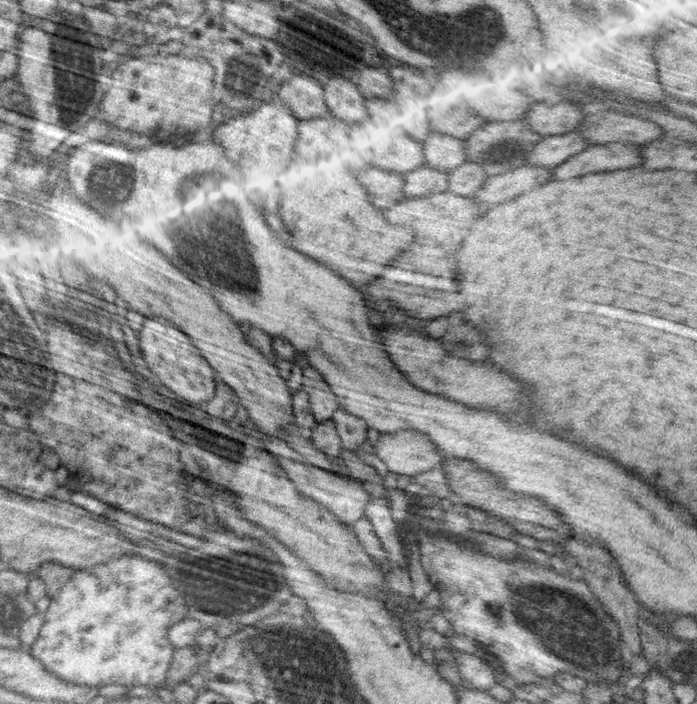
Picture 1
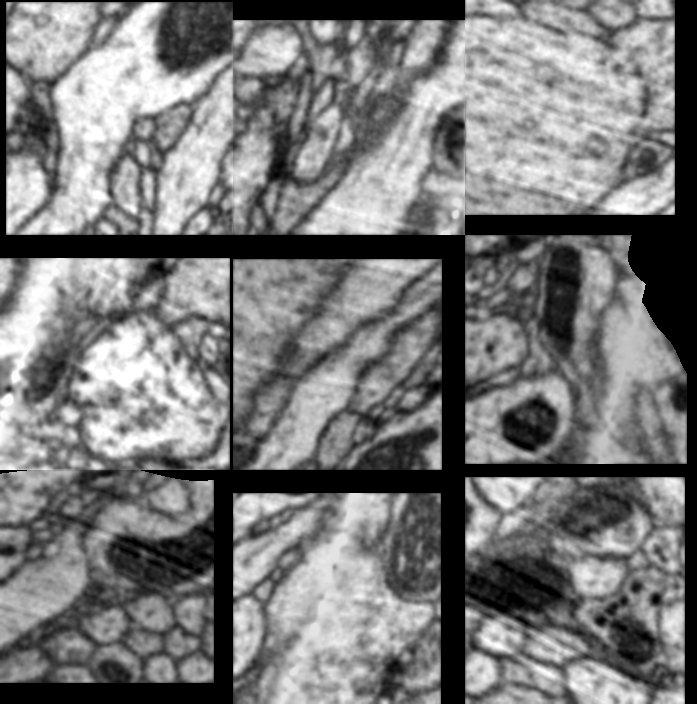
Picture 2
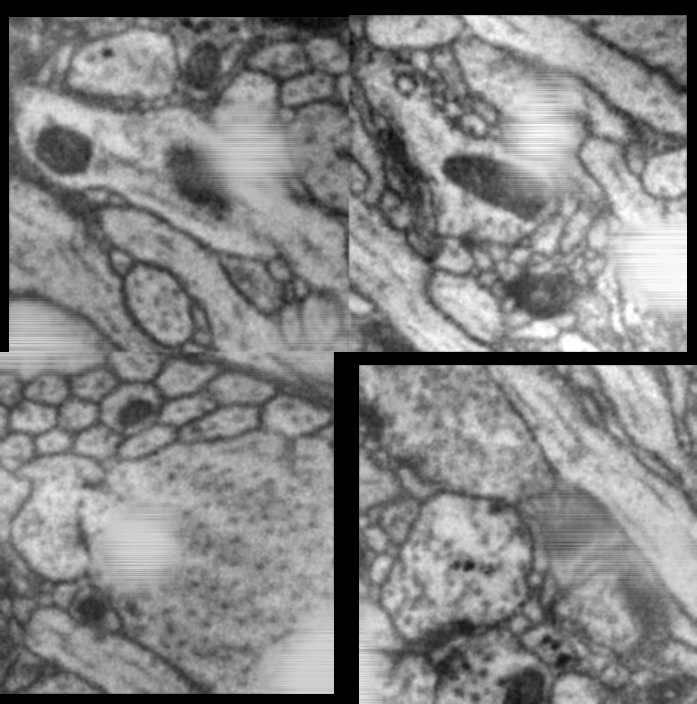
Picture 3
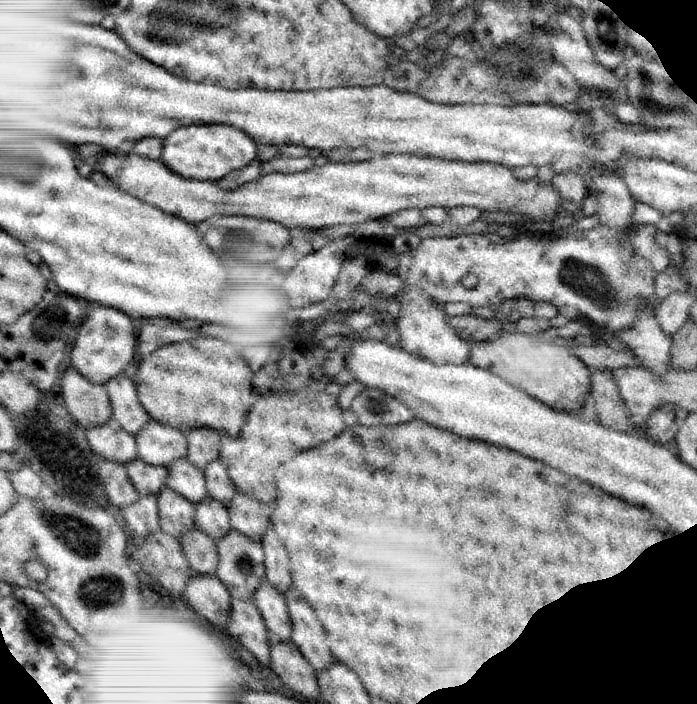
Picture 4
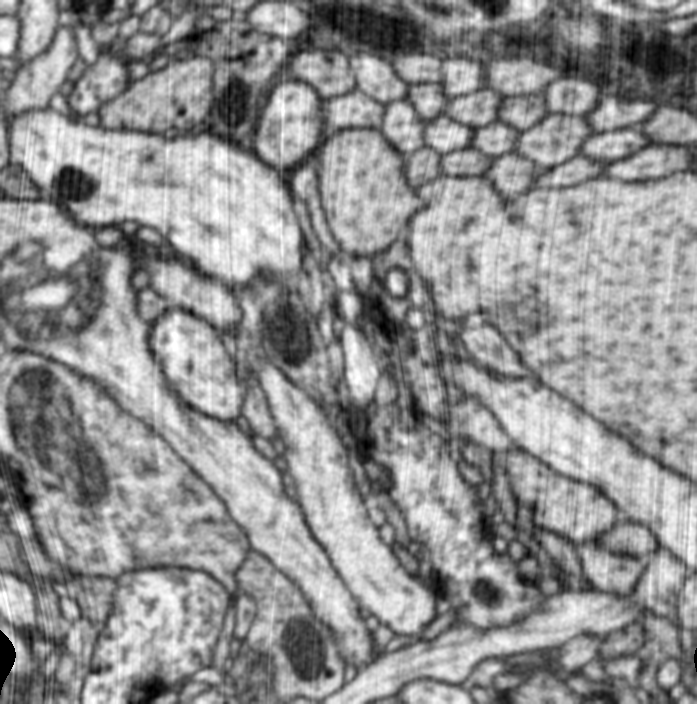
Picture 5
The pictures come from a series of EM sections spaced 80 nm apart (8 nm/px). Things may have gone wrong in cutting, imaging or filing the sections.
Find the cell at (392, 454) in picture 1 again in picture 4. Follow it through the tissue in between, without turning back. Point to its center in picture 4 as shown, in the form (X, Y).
(424, 328)

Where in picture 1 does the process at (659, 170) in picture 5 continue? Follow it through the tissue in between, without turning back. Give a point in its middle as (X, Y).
(614, 157)

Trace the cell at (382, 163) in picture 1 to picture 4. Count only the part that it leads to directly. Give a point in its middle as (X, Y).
(184, 478)

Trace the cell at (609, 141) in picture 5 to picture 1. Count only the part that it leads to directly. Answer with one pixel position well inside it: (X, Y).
(554, 149)

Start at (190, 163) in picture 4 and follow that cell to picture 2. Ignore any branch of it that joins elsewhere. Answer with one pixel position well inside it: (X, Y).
(238, 632)

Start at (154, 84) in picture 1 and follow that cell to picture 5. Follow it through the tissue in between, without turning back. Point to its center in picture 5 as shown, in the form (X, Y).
(181, 94)

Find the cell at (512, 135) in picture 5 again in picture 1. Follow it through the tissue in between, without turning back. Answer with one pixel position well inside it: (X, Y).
(441, 152)

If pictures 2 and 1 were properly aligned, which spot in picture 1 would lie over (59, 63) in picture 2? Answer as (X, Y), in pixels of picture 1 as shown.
(340, 266)

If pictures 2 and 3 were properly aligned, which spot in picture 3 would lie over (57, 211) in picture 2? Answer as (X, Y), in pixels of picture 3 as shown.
(25, 660)

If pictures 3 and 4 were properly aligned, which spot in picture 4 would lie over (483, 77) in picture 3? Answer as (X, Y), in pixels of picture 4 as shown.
(512, 347)

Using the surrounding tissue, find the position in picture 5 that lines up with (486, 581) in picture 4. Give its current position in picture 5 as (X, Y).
(695, 335)

